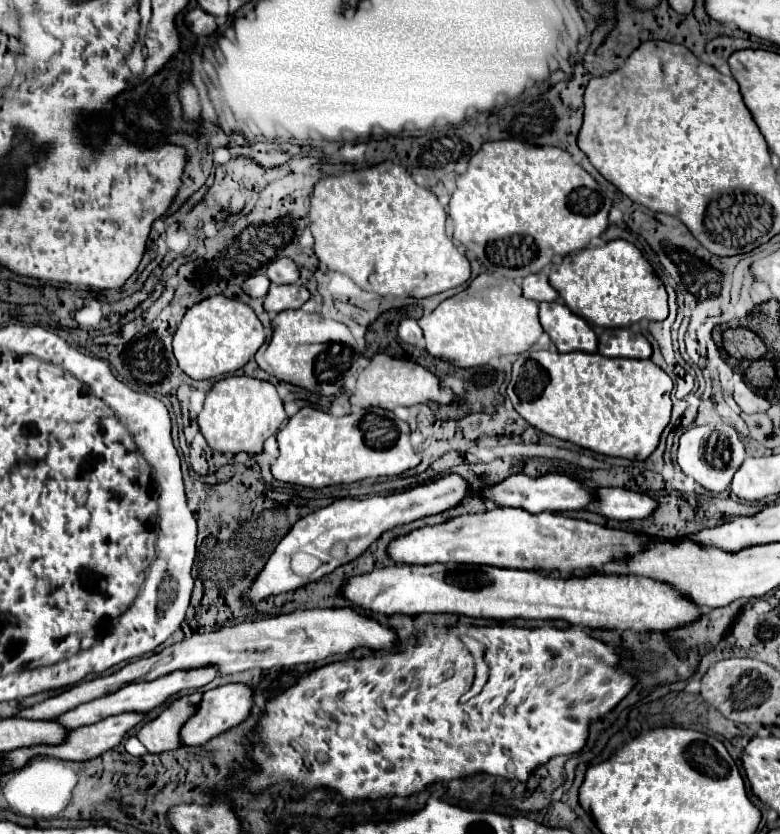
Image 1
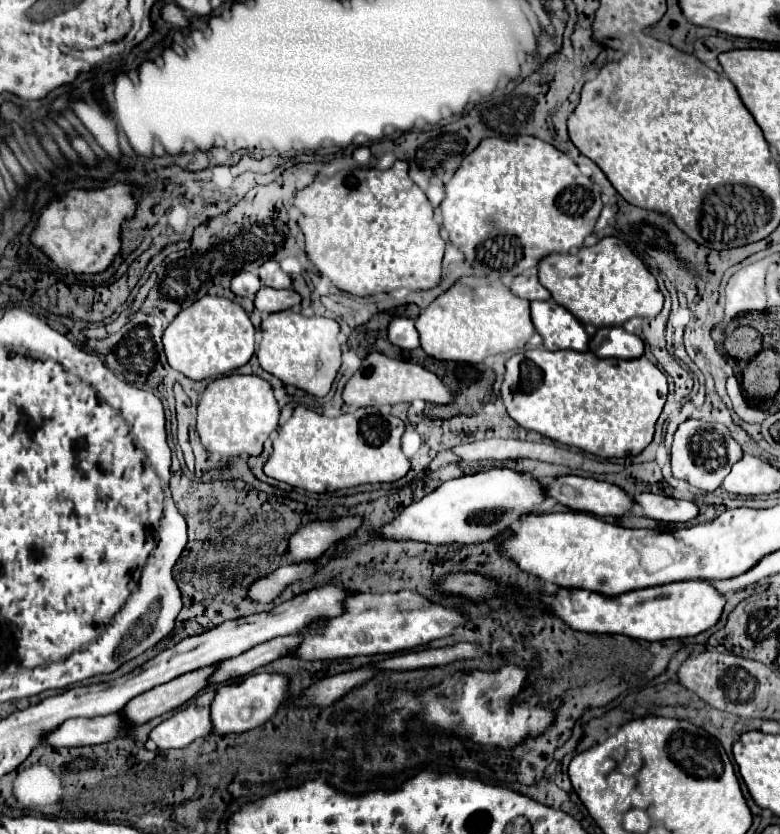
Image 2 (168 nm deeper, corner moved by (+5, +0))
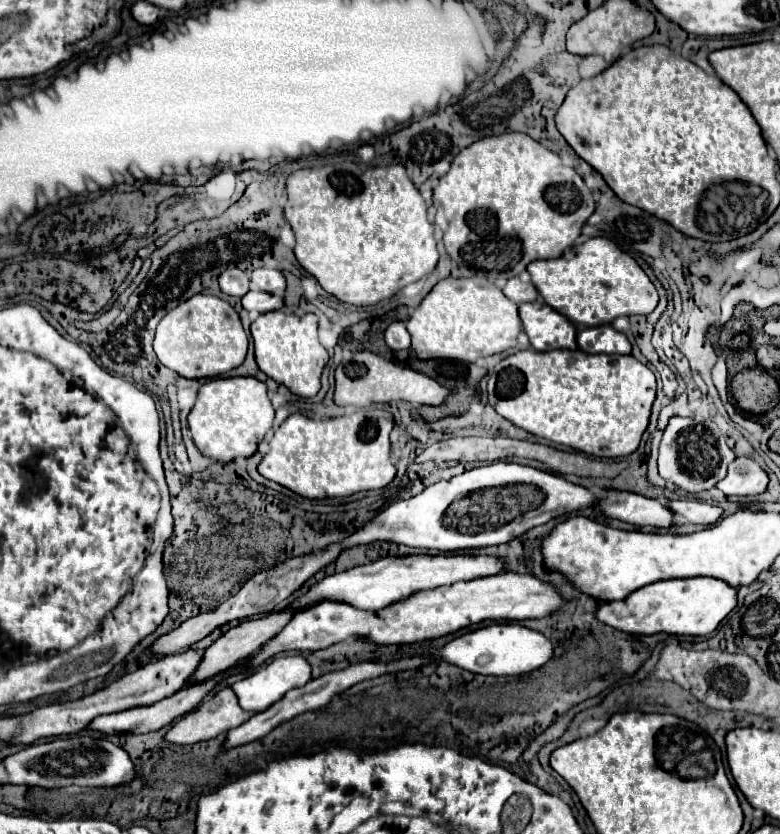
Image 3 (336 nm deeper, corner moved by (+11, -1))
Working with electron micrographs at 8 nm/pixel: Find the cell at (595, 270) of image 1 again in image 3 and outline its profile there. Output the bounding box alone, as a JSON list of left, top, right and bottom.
[527,238,659,327]

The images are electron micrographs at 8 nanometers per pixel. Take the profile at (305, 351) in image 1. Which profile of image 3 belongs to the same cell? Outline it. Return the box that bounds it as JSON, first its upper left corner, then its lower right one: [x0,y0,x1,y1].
[251,310,329,398]

